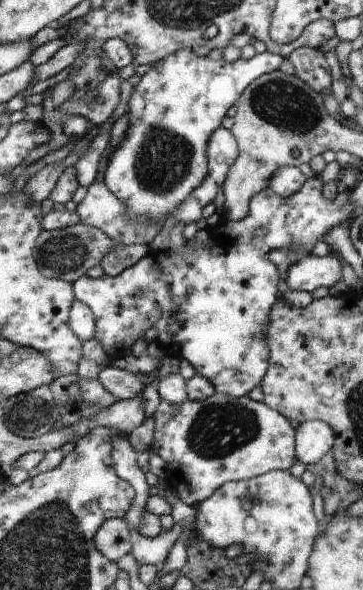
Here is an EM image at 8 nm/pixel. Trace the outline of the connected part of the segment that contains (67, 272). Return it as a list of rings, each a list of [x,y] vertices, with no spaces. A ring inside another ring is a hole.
[[[77,224],[70,228],[44,230],[36,241],[35,257],[39,270],[44,276],[70,282],[72,285],[87,271],[100,264],[101,258],[117,244],[100,229]]]

